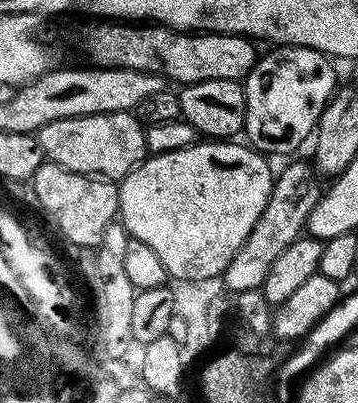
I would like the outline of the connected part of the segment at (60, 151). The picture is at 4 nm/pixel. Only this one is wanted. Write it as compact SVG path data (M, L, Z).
M131 111L95 113L52 121L36 132L43 157L69 172L96 175L111 182L123 177L147 157L145 127Z

